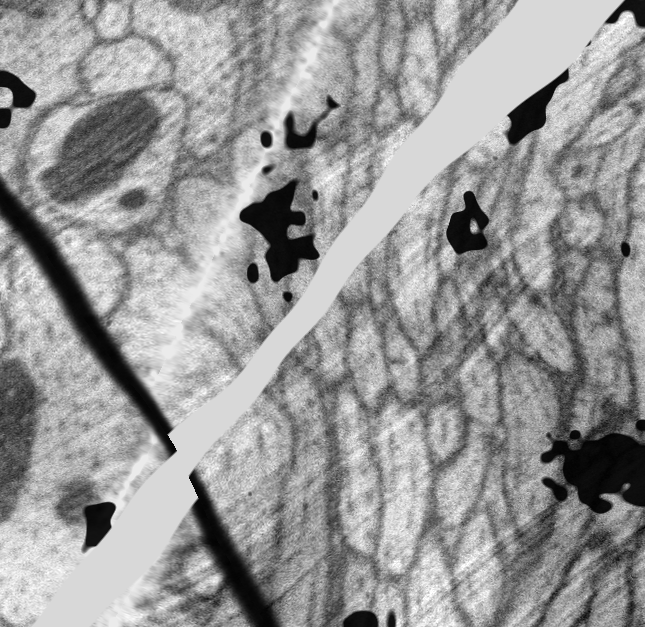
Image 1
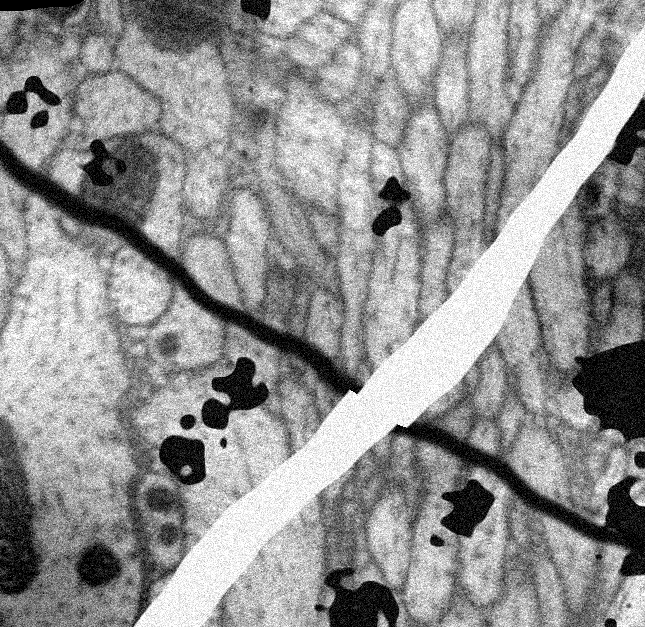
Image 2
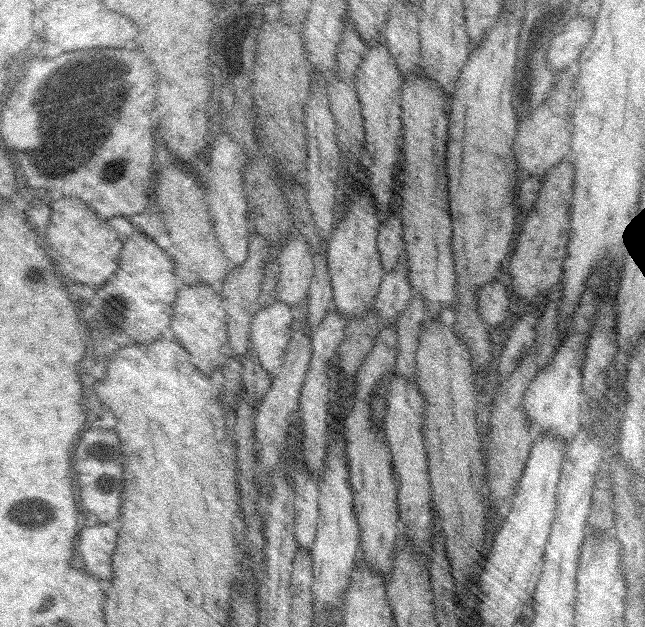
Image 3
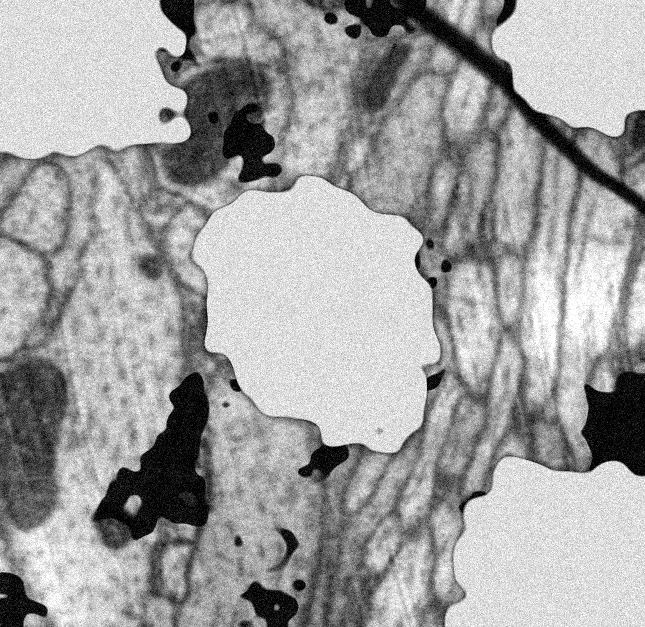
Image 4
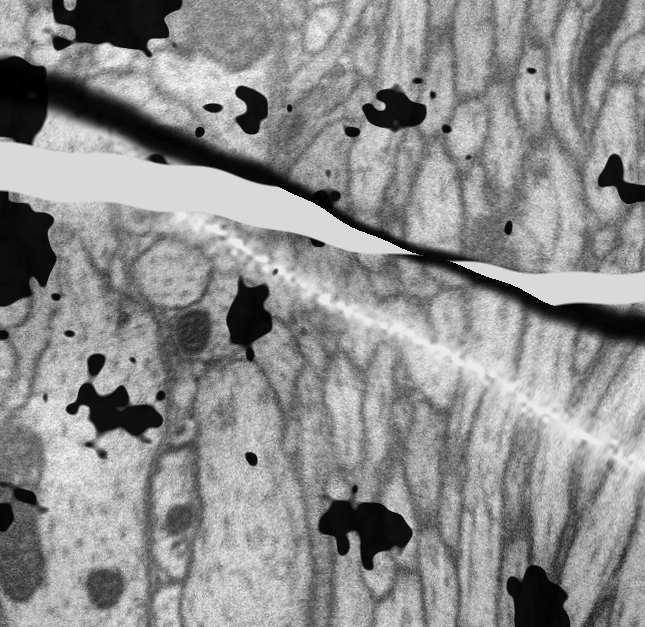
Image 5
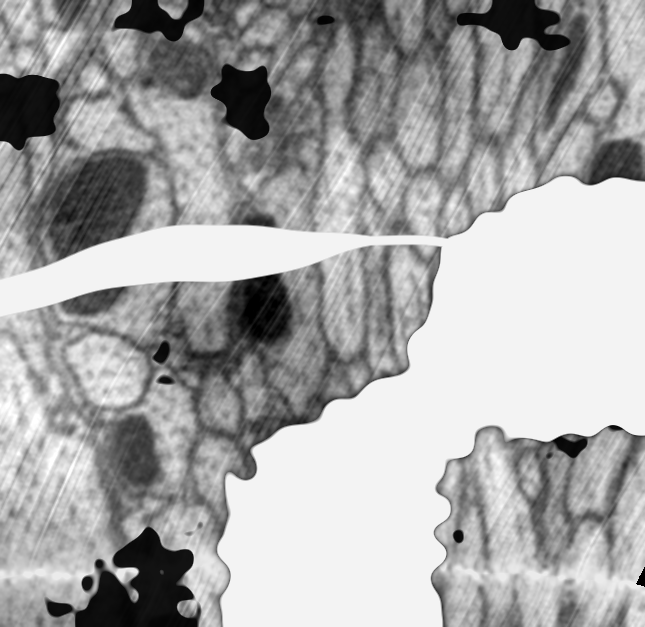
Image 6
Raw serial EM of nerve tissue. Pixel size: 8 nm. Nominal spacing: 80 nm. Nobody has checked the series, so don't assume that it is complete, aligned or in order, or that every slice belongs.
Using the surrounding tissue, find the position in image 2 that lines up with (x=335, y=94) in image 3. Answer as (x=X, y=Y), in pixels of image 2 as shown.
(x=376, y=180)

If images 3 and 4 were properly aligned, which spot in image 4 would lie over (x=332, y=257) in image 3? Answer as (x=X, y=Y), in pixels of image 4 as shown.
(x=448, y=278)

